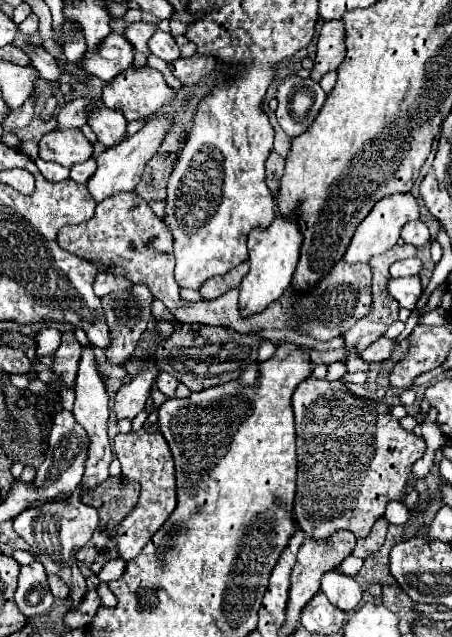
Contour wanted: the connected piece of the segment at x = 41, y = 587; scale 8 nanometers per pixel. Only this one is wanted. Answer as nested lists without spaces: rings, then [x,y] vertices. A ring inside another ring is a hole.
[[[34,562],[30,566],[22,566],[20,568],[20,576],[18,576],[18,590],[16,590],[16,604],[22,610],[22,614],[26,618],[38,616],[38,614],[46,614],[52,606],[54,598],[48,590],[48,576],[44,572],[42,562]],[[32,592],[40,594],[40,602],[38,604],[30,604],[28,602],[28,594]]]

